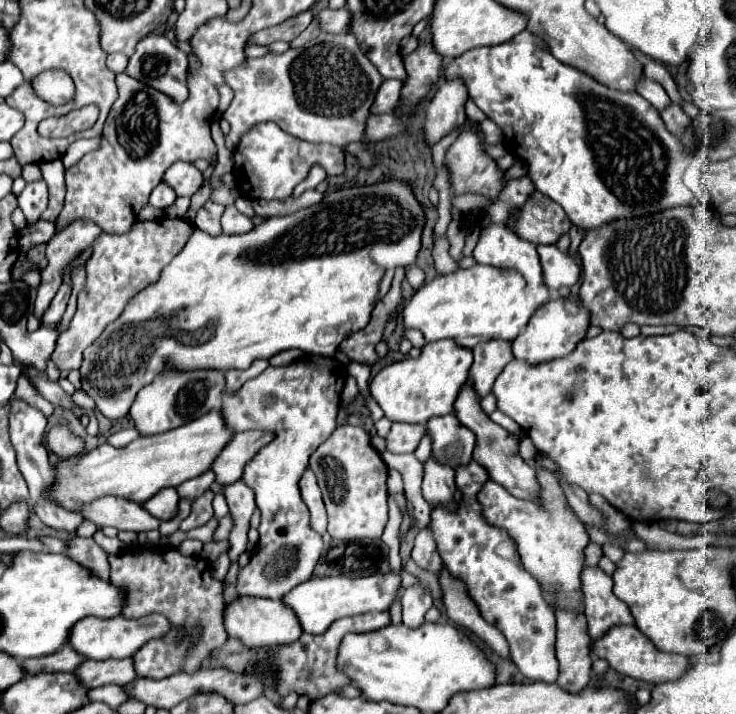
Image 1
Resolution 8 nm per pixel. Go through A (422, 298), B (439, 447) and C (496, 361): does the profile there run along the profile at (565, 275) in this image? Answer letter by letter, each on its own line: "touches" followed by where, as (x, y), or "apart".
A: touches (548, 287)
B: apart
C: apart

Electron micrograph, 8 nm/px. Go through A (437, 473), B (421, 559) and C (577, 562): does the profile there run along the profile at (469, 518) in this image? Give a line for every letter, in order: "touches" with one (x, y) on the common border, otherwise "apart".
A: touches (448, 509)
B: touches (436, 545)
C: touches (516, 547)

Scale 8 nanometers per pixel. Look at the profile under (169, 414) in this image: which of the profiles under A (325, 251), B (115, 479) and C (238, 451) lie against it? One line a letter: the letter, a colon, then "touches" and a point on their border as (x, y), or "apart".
A: touches (173, 369)
B: touches (181, 425)
C: apart

